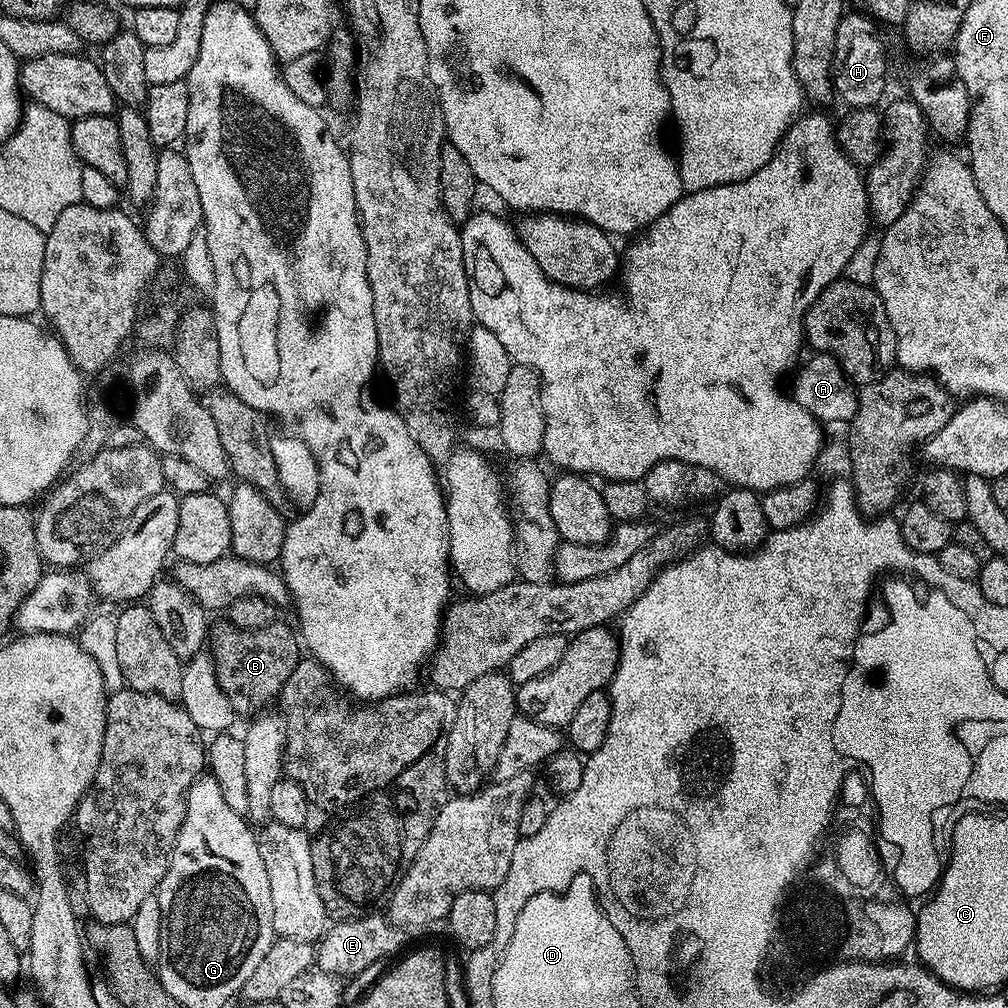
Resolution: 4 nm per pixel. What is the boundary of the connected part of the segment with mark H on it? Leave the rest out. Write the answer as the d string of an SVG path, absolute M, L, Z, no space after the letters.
M849 11L836 27L836 56L832 59L832 86L837 97L848 103L849 109L879 105L888 84L888 56L880 41L881 29L873 17L863 11Z

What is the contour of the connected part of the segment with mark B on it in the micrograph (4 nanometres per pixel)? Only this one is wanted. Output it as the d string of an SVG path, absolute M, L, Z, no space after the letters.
M282 620L260 630L248 632L227 622L221 624L210 634L210 646L216 649L215 655L218 657L216 677L237 715L255 715L263 709L262 706L279 697L286 679L294 672L294 666L302 658L299 637L293 627L291 630Z

